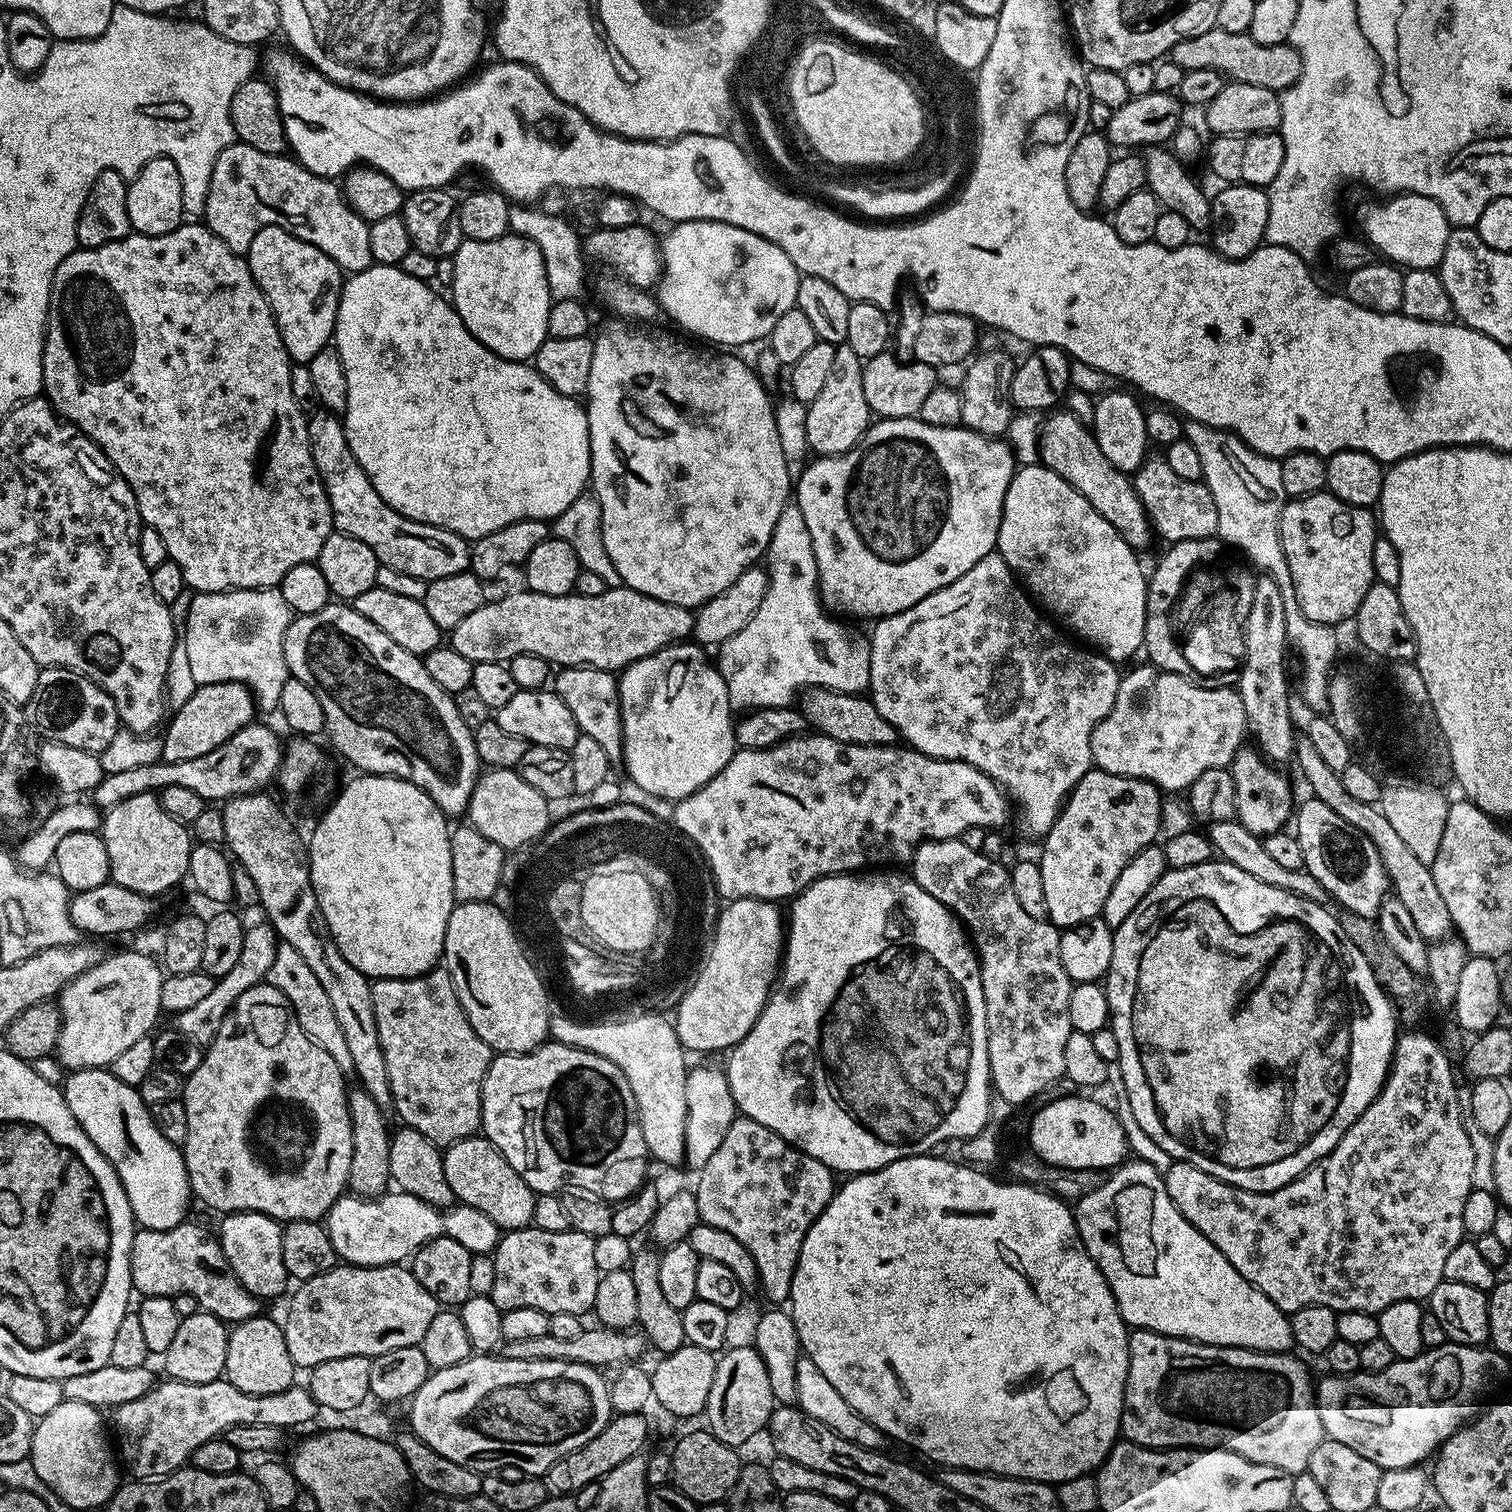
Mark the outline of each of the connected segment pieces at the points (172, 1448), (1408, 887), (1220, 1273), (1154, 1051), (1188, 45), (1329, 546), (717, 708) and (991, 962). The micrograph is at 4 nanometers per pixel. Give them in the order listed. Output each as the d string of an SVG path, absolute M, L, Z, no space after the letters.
M164 1378L164 1381L153 1383L149 1392L142 1398L134 1398L134 1402L122 1402L122 1406L114 1409L110 1416L110 1424L116 1427L114 1432L114 1448L118 1460L126 1469L133 1481L151 1482L162 1476L177 1472L191 1461L194 1450L202 1446L202 1442L223 1437L234 1426L274 1426L281 1430L300 1428L311 1422L318 1415L314 1398L307 1386L293 1386L286 1390L278 1390L278 1394L246 1394L238 1390L228 1379L221 1378L214 1382L182 1382Z
M1307 738L1297 739L1294 764L1300 767L1300 772L1304 775L1309 790L1312 791L1309 793L1315 799L1326 802L1326 806L1330 806L1330 810L1334 810L1334 814L1338 814L1338 818L1350 822L1350 826L1354 826L1366 838L1370 838L1370 842L1374 842L1388 871L1391 891L1394 893L1395 899L1400 900L1402 906L1406 906L1407 912L1414 918L1418 930L1422 933L1422 938L1429 942L1449 939L1454 932L1453 922L1450 911L1446 908L1445 899L1441 897L1441 892L1434 884L1431 867L1426 862L1421 862L1407 848L1406 842L1402 842L1402 837L1394 831L1394 826L1390 826L1386 814L1382 814L1377 805L1358 802L1351 796L1342 786L1340 774L1330 770L1330 766L1326 766L1326 762L1318 754L1318 750L1314 750L1313 743L1309 742Z
M1129 1159L1105 1179L1094 1194L1075 1201L1076 1229L1090 1258L1102 1270L1102 1278L1114 1294L1125 1324L1145 1332L1179 1336L1197 1344L1221 1344L1224 1348L1253 1348L1256 1352L1288 1352L1293 1347L1289 1317L1266 1294L1254 1287L1170 1202L1164 1177L1145 1160Z
M1209 862L1165 872L1150 894L1134 906L1130 918L1114 929L1114 954L1108 967L1106 991L1110 1027L1114 1030L1114 1038L1118 1038L1123 1095L1130 1102L1134 1118L1138 1118L1138 1126L1142 1126L1173 1160L1190 1162L1198 1166L1198 1170L1206 1170L1206 1174L1235 1188L1273 1192L1294 1182L1294 1178L1310 1165L1318 1163L1382 1090L1396 1054L1398 1012L1374 978L1358 946L1346 938L1346 930L1342 930L1339 919L1335 915L1324 916L1324 911L1325 905L1309 904L1298 894L1278 886L1266 886L1266 882L1258 882L1258 878L1246 874L1246 870L1238 870L1238 866Z
M1218 27L1206 30L1194 38L1186 38L1182 42L1178 42L1178 46L1174 46L1171 50L1170 59L1178 66L1182 66L1185 72L1190 70L1218 70L1229 81L1238 84L1249 84L1250 86L1262 86L1266 90L1277 94L1283 94L1291 90L1295 84L1299 84L1300 75L1302 74L1302 58L1291 42L1275 44L1274 46L1262 46L1262 42L1254 42L1254 38L1249 36L1247 32L1229 34L1227 30Z
M1315 492L1309 496L1297 496L1289 499L1280 511L1280 545L1290 566L1290 578L1298 606L1310 622L1322 622L1340 626L1343 620L1351 621L1366 590L1374 582L1374 542L1378 538L1378 520L1369 509L1359 508L1342 502L1331 492Z
M695 642L672 644L658 650L619 673L620 725L624 735L622 765L628 776L648 796L675 802L694 794L730 762L736 751L734 709L719 667L708 661L703 647Z
M959 838L926 840L919 844L910 861L911 879L926 894L938 898L964 925L980 961L982 994L986 1002L988 1027L988 1075L995 1095L1006 1098L1014 1106L1044 1092L1056 1079L1064 1076L1066 1038L1070 1038L1070 994L1074 981L1062 966L1060 953L1061 929L1047 919L1039 920L1026 914L1010 886L1010 871L998 861L991 861L981 851L970 850Z

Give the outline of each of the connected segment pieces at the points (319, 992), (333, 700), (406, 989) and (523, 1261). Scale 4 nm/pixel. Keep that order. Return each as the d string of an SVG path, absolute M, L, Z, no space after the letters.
M283 942L277 943L276 953L274 954L274 966L270 966L266 977L266 983L274 986L290 1002L292 1014L298 1020L298 1026L311 1038L338 1066L338 1070L345 1074L352 1072L352 1063L350 1062L350 1050L346 1043L346 1038L342 1035L342 1030L338 1026L338 1017L334 1014L334 1006L330 1006L330 997L326 990L318 983L318 978L310 971L310 966L306 966L302 954L294 950L294 946Z
M330 602L320 612L296 616L284 635L284 657L291 679L306 682L318 694L322 714L326 714L326 736L354 767L360 768L356 770L370 776L393 776L418 786L449 818L467 813L472 791L482 775L476 737L462 722L455 695L430 678L421 657L402 650L374 622L344 602Z
M437 966L424 976L406 978L390 978L389 980L372 980L372 997L374 998L374 1022L378 1026L378 1042L382 1042L382 1055L386 1057L386 1075L390 1077L390 1094L392 1108L401 1116L403 1123L409 1128L418 1130L418 1134L426 1134L430 1142L437 1146L447 1146L458 1142L467 1136L475 1136L481 1131L480 1115L482 1114L482 1082L486 1078L486 1070L490 1066L494 1055L492 1047L470 1026L470 1018L466 1018L466 1010L462 1010L462 1002L458 1002L458 994L454 990L454 982L450 978L447 968Z
M529 1226L505 1231L496 1244L496 1250L492 1256L494 1286L491 1297L494 1306L498 1306L498 1310L503 1313L527 1308L542 1310L548 1317L554 1314L574 1314L583 1317L584 1312L591 1313L596 1307L598 1282L602 1275L594 1262L595 1245L596 1237L571 1230L555 1233L551 1230Z

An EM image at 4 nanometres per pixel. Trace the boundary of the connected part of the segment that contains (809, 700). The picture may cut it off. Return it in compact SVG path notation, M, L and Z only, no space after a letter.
M809 688L803 696L798 704L799 711L803 712L807 727L819 735L854 746L892 746L897 743L894 726L890 726L890 722L886 722L886 718L878 714L878 706L874 706L867 695L836 692L832 688Z

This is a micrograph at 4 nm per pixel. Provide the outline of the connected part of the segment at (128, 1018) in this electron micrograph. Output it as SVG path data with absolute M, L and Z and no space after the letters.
M116 952L113 956L105 955L93 968L78 974L78 978L71 980L60 991L60 1033L54 1056L55 1059L60 1059L64 1070L108 1068L114 1058L118 1058L118 1054L123 1054L133 1042L138 1042L138 1038L149 1035L157 1027L156 1019L162 1016L160 995L165 973L161 965L153 960L144 952Z

